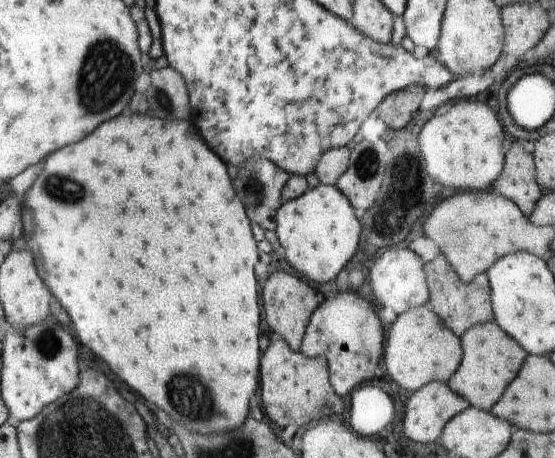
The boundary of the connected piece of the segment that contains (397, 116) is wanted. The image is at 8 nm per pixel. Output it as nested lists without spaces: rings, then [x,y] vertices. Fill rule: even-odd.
[[[412,85],[390,93],[378,105],[378,116],[390,128],[405,128],[419,110],[425,91],[424,86]]]

